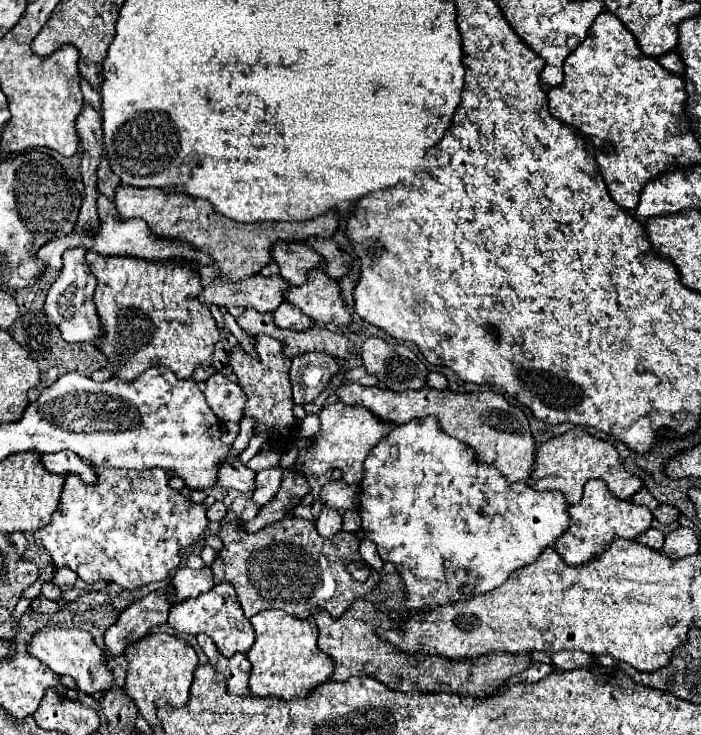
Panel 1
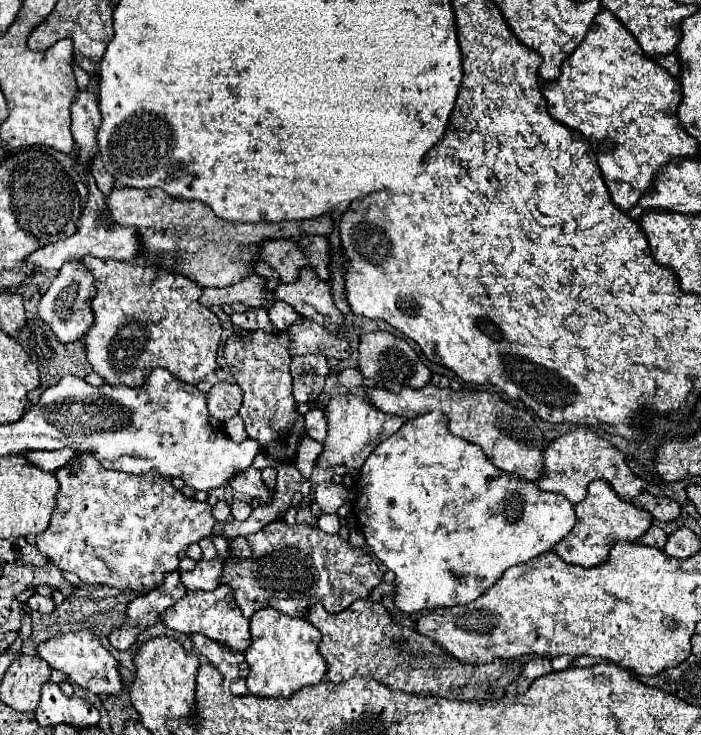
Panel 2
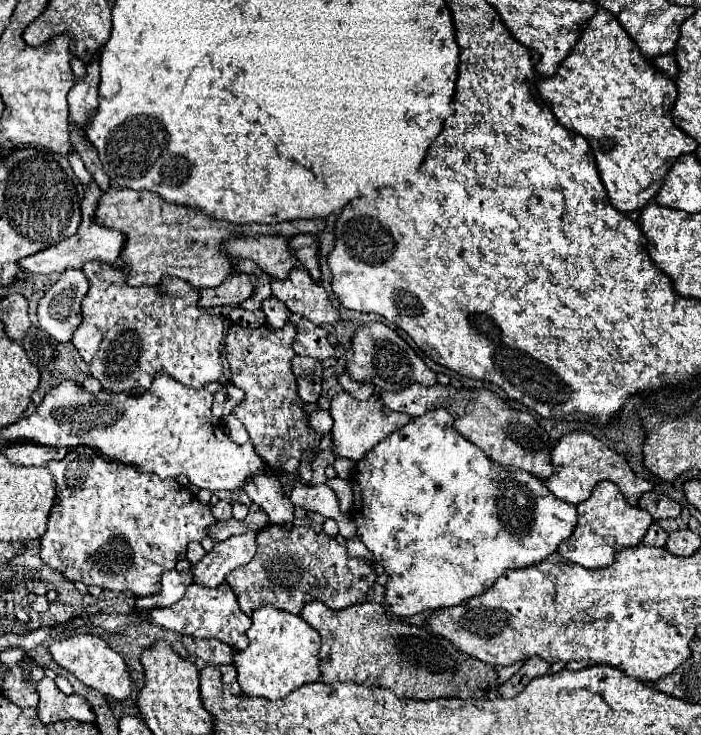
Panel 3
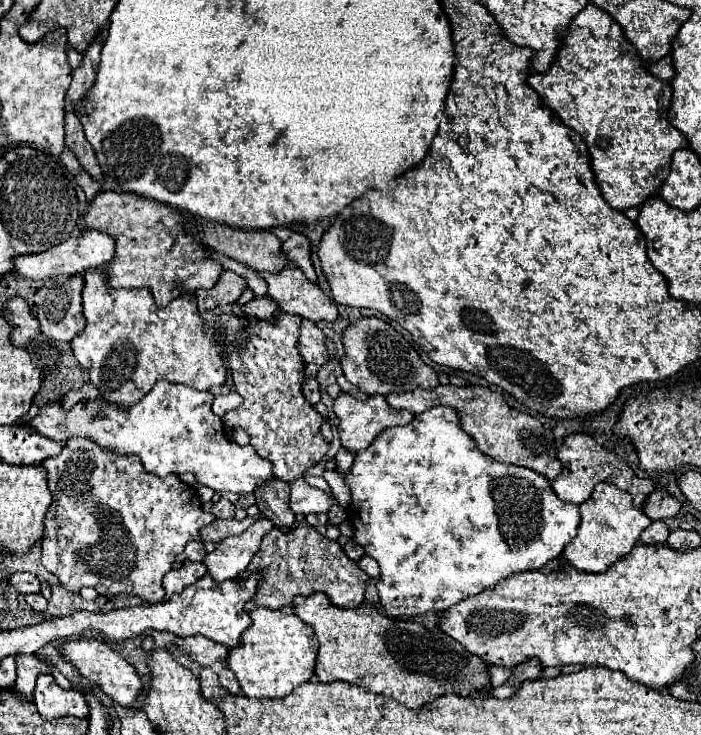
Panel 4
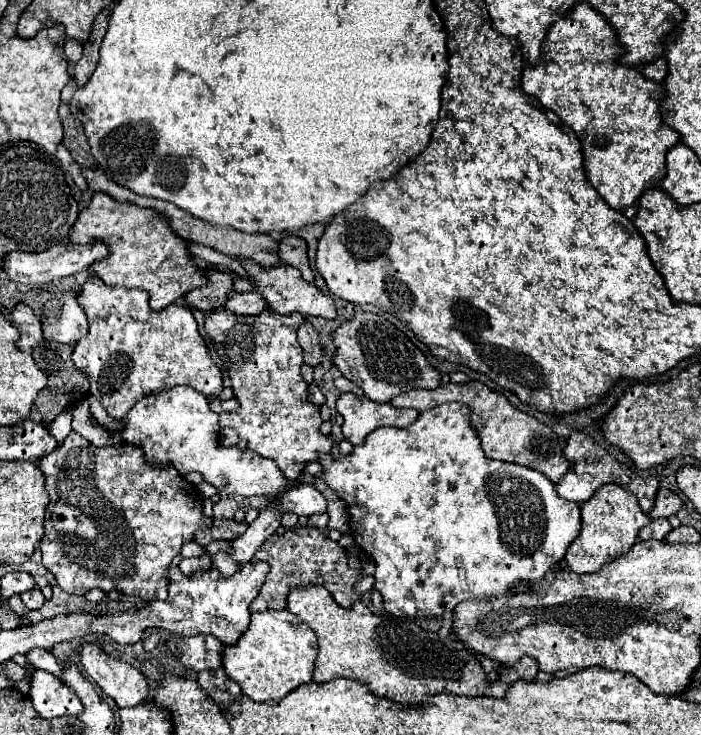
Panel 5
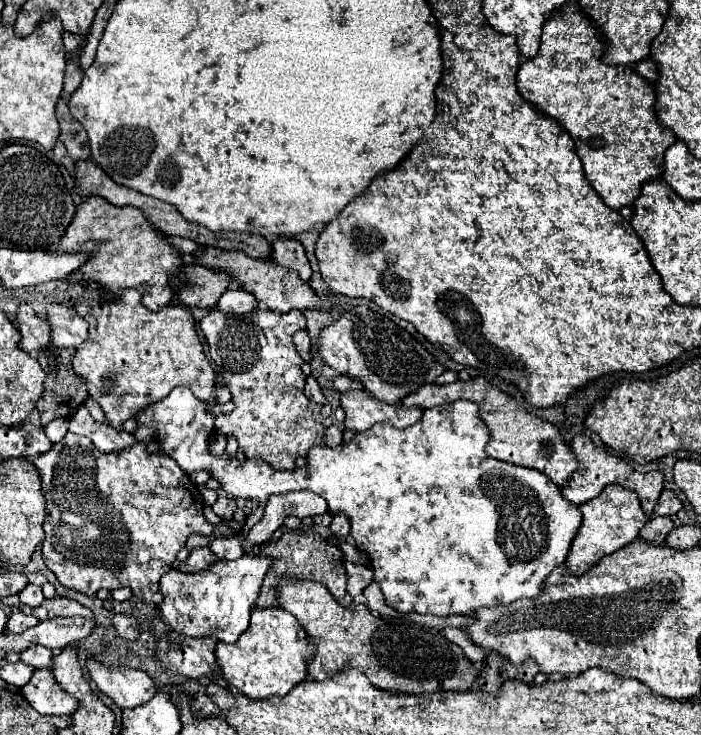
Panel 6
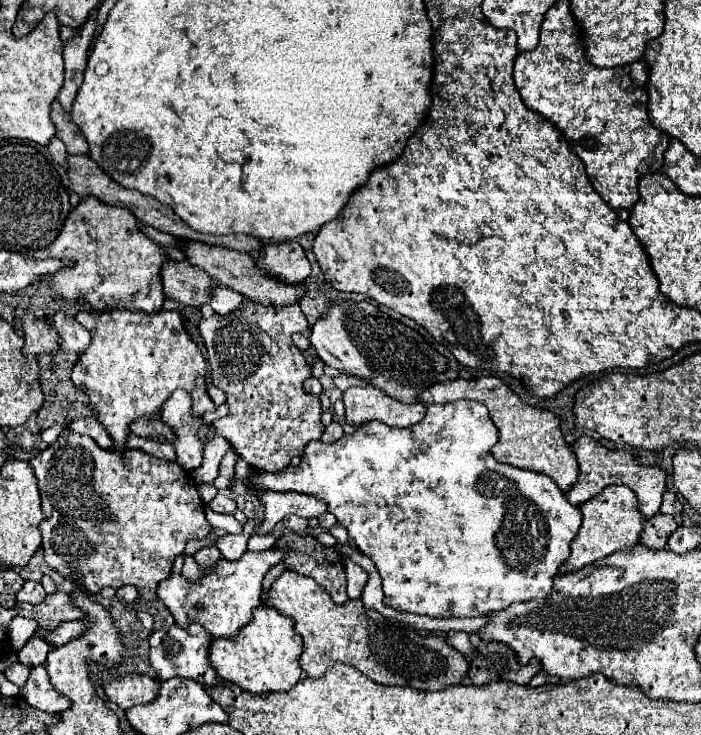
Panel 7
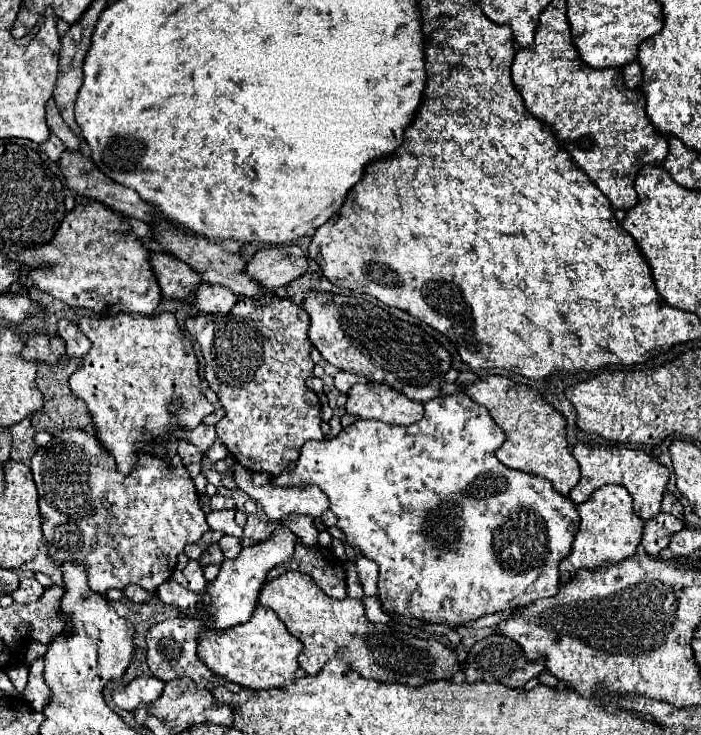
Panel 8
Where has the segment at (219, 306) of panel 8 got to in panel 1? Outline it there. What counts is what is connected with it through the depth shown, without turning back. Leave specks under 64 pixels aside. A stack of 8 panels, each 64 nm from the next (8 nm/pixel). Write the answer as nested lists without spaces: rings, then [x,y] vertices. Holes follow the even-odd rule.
[[[282,304],[276,312],[274,312],[274,322],[280,326],[280,328],[288,328],[288,330],[308,330],[310,326],[314,326],[314,320],[308,318],[298,306],[294,304]]]

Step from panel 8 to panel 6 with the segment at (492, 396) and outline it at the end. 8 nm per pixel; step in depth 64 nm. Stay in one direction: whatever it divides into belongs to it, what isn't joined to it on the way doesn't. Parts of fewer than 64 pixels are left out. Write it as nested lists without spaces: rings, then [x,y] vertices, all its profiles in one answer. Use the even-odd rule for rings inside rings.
[[[478,376],[474,380],[468,380],[468,382],[456,380],[456,382],[446,384],[446,386],[426,384],[420,390],[402,398],[400,404],[402,406],[418,406],[418,408],[426,410],[426,408],[434,408],[434,406],[454,402],[454,400],[470,400],[470,402],[478,404],[480,418],[490,430],[490,442],[486,444],[486,454],[488,456],[492,456],[496,460],[510,462],[510,464],[518,464],[518,466],[524,466],[524,468],[534,468],[534,470],[546,474],[550,480],[554,480],[556,486],[564,486],[566,480],[570,478],[570,474],[574,472],[574,466],[578,466],[574,454],[570,452],[570,448],[562,440],[556,426],[544,422],[538,416],[528,414],[524,408],[520,408],[516,404],[514,398],[500,392],[496,386],[492,386],[482,376]]]

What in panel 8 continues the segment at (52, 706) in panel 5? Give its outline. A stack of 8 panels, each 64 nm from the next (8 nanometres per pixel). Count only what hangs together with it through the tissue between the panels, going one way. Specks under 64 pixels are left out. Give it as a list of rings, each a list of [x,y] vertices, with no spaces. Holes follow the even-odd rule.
[[[42,658],[34,660],[30,664],[30,678],[24,693],[28,697],[24,697],[30,706],[34,706],[36,712],[42,712],[48,704],[50,704],[50,688],[44,684],[44,662]]]

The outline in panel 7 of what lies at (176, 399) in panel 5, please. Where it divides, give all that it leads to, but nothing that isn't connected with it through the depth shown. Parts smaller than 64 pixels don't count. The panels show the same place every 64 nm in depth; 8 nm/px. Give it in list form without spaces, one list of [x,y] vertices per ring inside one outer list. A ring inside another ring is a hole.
[[[174,390],[168,398],[168,402],[162,404],[160,410],[160,420],[172,428],[176,434],[174,450],[176,450],[176,460],[178,464],[186,470],[192,472],[198,468],[204,460],[204,444],[198,438],[200,426],[204,426],[202,418],[192,416],[192,398],[186,390]],[[456,400],[448,404],[432,404],[426,410],[426,416],[422,422],[410,426],[410,428],[390,428],[388,424],[382,422],[368,422],[352,436],[344,436],[338,442],[326,444],[326,442],[310,442],[304,450],[300,466],[288,466],[282,472],[262,472],[262,470],[252,470],[248,480],[242,482],[236,476],[232,476],[230,490],[234,494],[256,494],[262,490],[272,490],[272,492],[306,492],[312,496],[320,496],[328,504],[328,512],[336,516],[336,520],[348,530],[350,538],[358,546],[360,552],[364,552],[374,564],[376,570],[382,578],[382,588],[384,588],[384,604],[400,610],[400,612],[414,612],[414,614],[424,614],[432,618],[460,618],[460,616],[484,616],[494,610],[504,610],[512,602],[526,602],[534,598],[546,598],[552,588],[552,580],[558,572],[558,566],[568,558],[570,542],[574,540],[578,528],[580,528],[580,508],[570,504],[564,496],[564,492],[554,484],[552,478],[540,472],[530,472],[522,470],[516,466],[502,464],[492,458],[490,448],[498,440],[498,430],[492,424],[488,410],[484,404],[474,402],[474,400]],[[261,503],[260,513],[248,521],[243,526],[240,534],[224,534],[222,538],[216,540],[216,548],[220,550],[222,558],[228,558],[228,560],[236,560],[240,558],[244,552],[246,552],[246,544],[248,544],[248,538],[253,535],[253,528],[260,523],[264,518],[264,507]]]

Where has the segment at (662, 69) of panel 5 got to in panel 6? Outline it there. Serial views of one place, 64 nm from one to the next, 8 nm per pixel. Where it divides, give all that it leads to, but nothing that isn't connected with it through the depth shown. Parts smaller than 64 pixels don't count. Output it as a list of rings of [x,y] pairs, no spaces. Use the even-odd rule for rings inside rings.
[[[650,58],[642,60],[642,62],[636,66],[636,72],[638,72],[644,80],[648,80],[648,82],[656,82],[656,80],[658,80],[658,64],[656,64],[654,60],[650,60]]]

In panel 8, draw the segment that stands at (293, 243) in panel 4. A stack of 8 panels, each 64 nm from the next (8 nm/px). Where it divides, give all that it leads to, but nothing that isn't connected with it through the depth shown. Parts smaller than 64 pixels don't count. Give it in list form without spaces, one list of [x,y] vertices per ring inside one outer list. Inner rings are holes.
[[[272,246],[260,250],[246,266],[246,274],[254,278],[268,292],[288,286],[292,280],[308,270],[308,260],[300,246]]]

